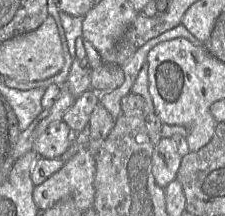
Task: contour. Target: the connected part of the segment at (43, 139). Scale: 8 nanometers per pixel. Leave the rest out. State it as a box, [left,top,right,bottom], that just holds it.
[33,120,77,158]

